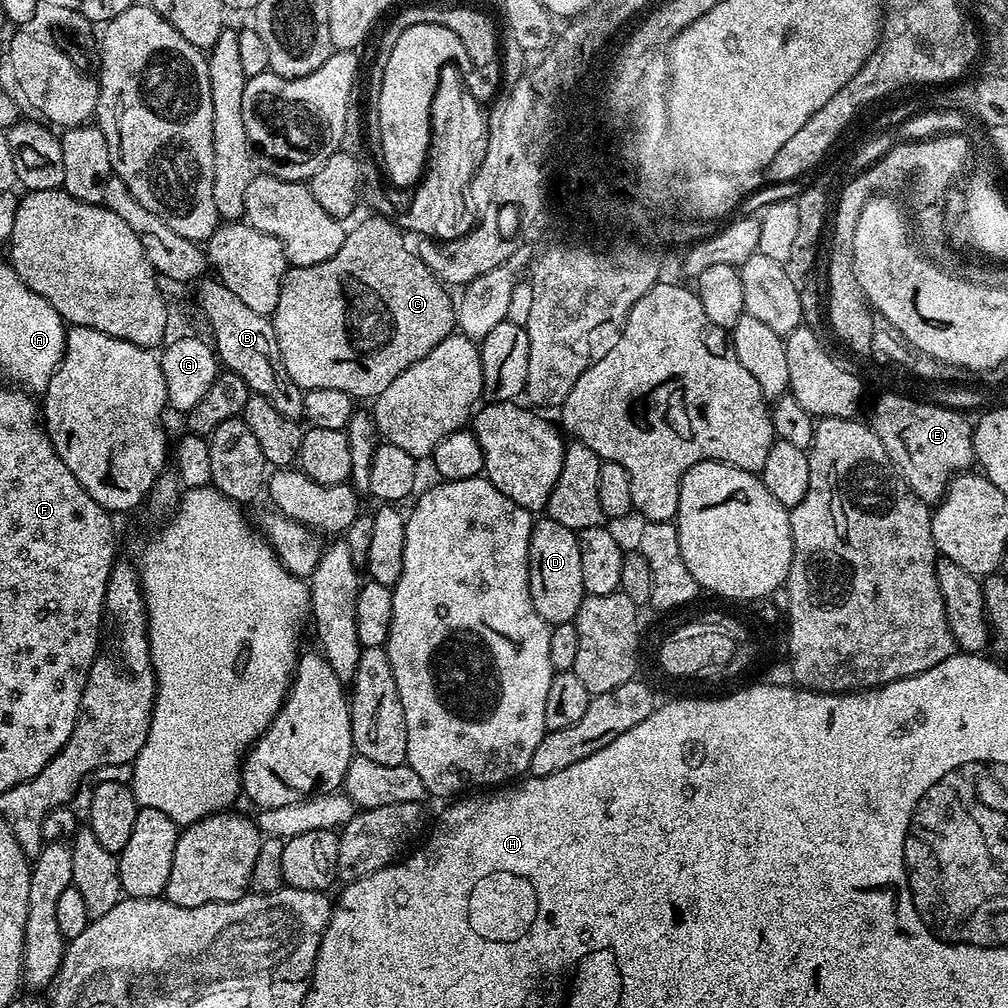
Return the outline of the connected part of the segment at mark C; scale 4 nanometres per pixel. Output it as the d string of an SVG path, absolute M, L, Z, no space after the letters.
M372 216L369 220L362 221L353 232L351 229L345 235L342 246L338 246L338 254L334 254L334 258L326 258L326 262L318 262L314 266L289 267L282 282L282 294L278 294L278 306L270 317L274 326L274 334L278 338L278 350L282 354L282 366L286 366L286 374L290 374L290 378L301 390L309 388L346 390L346 394L350 394L354 398L361 398L360 396L374 398L378 394L382 394L382 390L386 390L386 386L390 386L390 382L394 382L394 378L398 378L398 374L402 374L402 370L406 370L410 366L414 366L414 362L426 358L426 354L430 354L430 350L434 350L434 346L438 346L438 342L453 335L456 328L456 305L454 296L447 291L451 292L429 270L426 262L422 262L422 258L416 255L410 244L408 248L403 234L390 221L383 220L380 216Z

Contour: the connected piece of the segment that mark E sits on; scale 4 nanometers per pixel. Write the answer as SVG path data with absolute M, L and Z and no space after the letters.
M891 390L875 397L870 423L910 490L932 506L944 499L944 491L955 476L973 467L976 459L972 445L973 425L963 411L944 408L937 402L923 404L896 392Z

